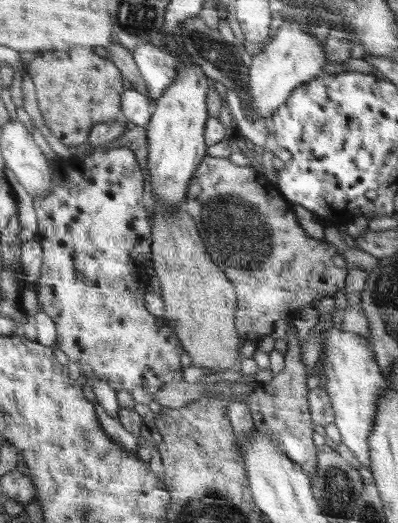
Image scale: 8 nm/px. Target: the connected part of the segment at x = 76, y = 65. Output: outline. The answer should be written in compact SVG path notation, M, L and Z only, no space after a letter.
M75 46L70 50L53 50L38 53L28 65L27 73L36 83L40 110L48 127L60 141L71 150L90 141L95 125L117 121L129 127L129 119L123 110L126 96L125 77L121 68L110 60L85 46Z

